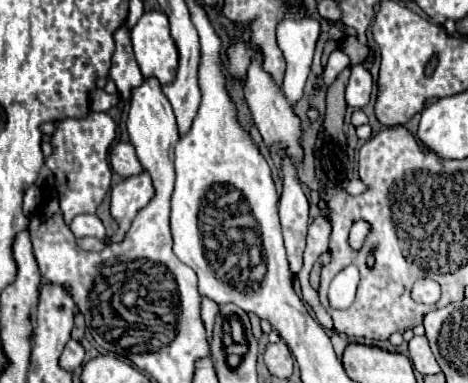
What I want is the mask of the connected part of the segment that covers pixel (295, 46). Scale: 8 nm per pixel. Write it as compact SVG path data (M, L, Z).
M311 17L301 21L283 19L277 27L277 43L287 59L283 93L289 101L297 101L303 95L303 87L311 71L319 27L321 23Z

